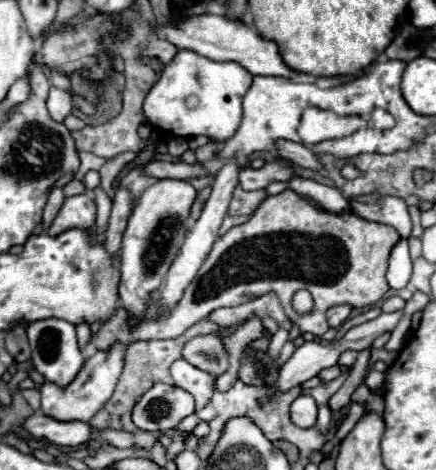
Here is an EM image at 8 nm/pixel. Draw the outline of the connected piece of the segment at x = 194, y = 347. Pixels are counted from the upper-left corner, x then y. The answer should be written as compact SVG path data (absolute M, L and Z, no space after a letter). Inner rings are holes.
M229 325L229 327L219 329L217 333L197 335L189 339L183 347L183 359L189 361L193 367L203 369L215 377L223 375L229 367L227 349L223 345L223 339L229 337L233 331L235 331L235 325ZM211 357L217 357L217 363L213 363Z

